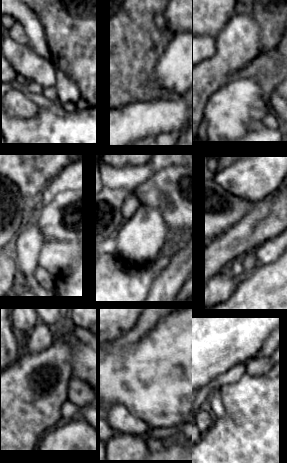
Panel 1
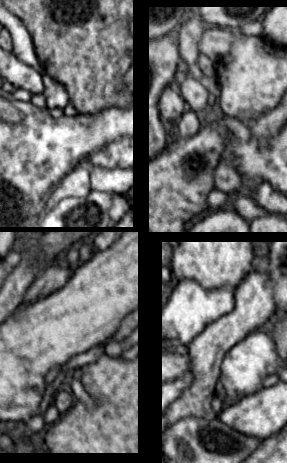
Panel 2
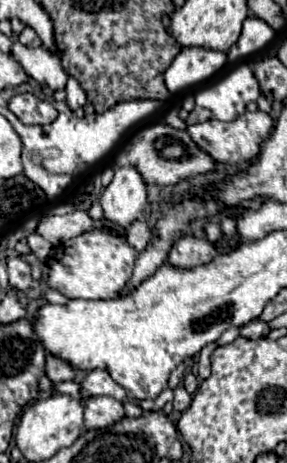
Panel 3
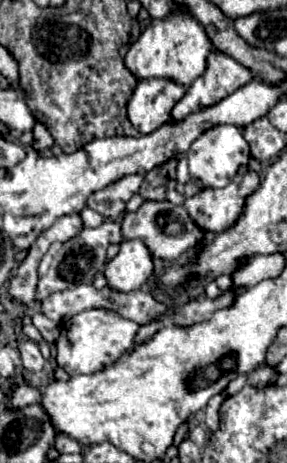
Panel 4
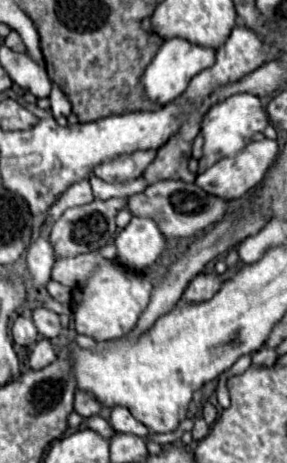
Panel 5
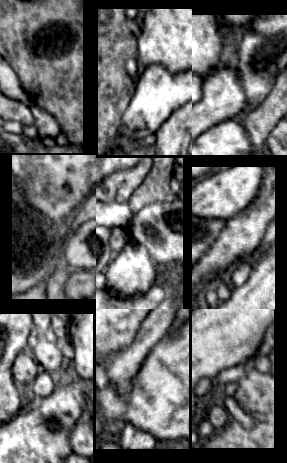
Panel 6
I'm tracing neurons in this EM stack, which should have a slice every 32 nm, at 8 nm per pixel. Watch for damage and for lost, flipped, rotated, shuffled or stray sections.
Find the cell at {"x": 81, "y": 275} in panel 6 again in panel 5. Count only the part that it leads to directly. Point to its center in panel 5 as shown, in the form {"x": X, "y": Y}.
{"x": 74, "y": 271}

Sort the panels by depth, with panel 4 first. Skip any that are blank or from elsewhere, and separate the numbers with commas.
4, 3, 5, 1, 2, 6

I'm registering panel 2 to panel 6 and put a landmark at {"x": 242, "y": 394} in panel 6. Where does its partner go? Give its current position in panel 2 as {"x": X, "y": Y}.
{"x": 89, "y": 377}

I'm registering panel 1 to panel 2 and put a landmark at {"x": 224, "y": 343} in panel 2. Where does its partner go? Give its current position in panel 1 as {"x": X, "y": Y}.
{"x": 207, "y": 88}

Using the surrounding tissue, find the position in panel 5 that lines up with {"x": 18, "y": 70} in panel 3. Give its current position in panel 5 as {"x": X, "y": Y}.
{"x": 3, "y": 75}

